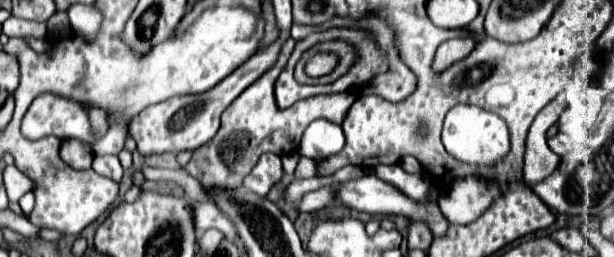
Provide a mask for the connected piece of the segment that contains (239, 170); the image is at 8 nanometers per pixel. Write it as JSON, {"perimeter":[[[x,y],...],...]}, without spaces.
{"perimeter":[[[289,37],[281,47],[275,65],[271,69],[267,69],[253,85],[249,85],[225,109],[225,113],[221,115],[221,129],[217,131],[217,135],[207,145],[193,151],[189,171],[205,187],[209,187],[209,185],[231,187],[231,189],[241,187],[243,177],[247,173],[251,173],[251,169],[255,167],[255,163],[259,161],[261,155],[275,153],[275,155],[283,157],[283,155],[295,153],[299,149],[299,141],[303,137],[303,131],[307,129],[307,125],[311,121],[327,119],[327,121],[333,121],[333,123],[341,125],[343,119],[347,117],[347,111],[351,109],[351,105],[357,99],[357,93],[351,93],[351,91],[309,97],[297,101],[289,109],[279,109],[277,107],[275,97],[273,97],[273,87],[275,87],[275,81],[277,81],[283,65],[287,63],[287,59],[293,51],[293,47],[295,47],[295,39]]]}

